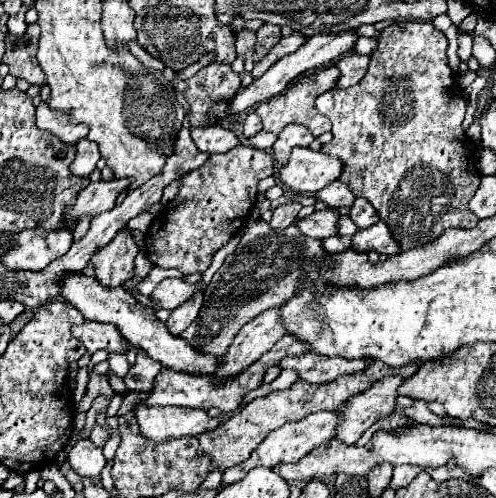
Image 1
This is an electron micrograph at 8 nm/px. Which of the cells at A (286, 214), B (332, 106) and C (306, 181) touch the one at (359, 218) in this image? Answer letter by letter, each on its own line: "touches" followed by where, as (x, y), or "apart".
A: apart
B: touches (370, 204)
C: apart

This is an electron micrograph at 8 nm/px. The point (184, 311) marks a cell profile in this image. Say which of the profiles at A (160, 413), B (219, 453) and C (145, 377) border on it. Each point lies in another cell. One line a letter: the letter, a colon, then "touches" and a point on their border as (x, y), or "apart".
A: apart
B: apart
C: apart

